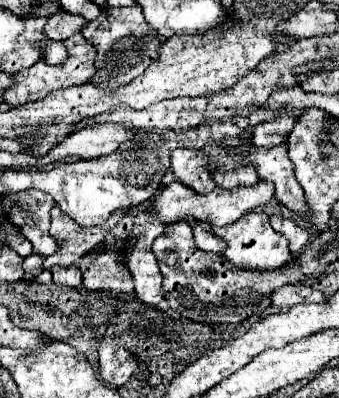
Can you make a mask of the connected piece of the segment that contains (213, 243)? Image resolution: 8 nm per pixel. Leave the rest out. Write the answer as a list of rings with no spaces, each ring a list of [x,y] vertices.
[[[202,224],[194,226],[194,238],[196,238],[196,246],[204,252],[214,252],[214,254],[224,254],[226,250],[226,240],[216,236],[214,232],[206,230]]]

